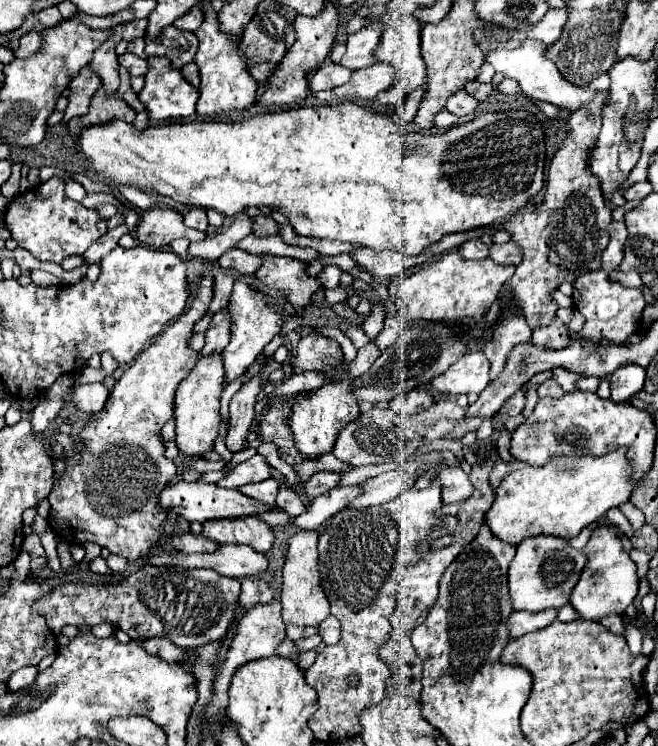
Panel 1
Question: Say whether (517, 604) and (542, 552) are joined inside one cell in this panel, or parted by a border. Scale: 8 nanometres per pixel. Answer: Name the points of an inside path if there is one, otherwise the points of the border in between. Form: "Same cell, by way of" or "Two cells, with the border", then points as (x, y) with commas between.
Same cell, by way of (528, 578)

